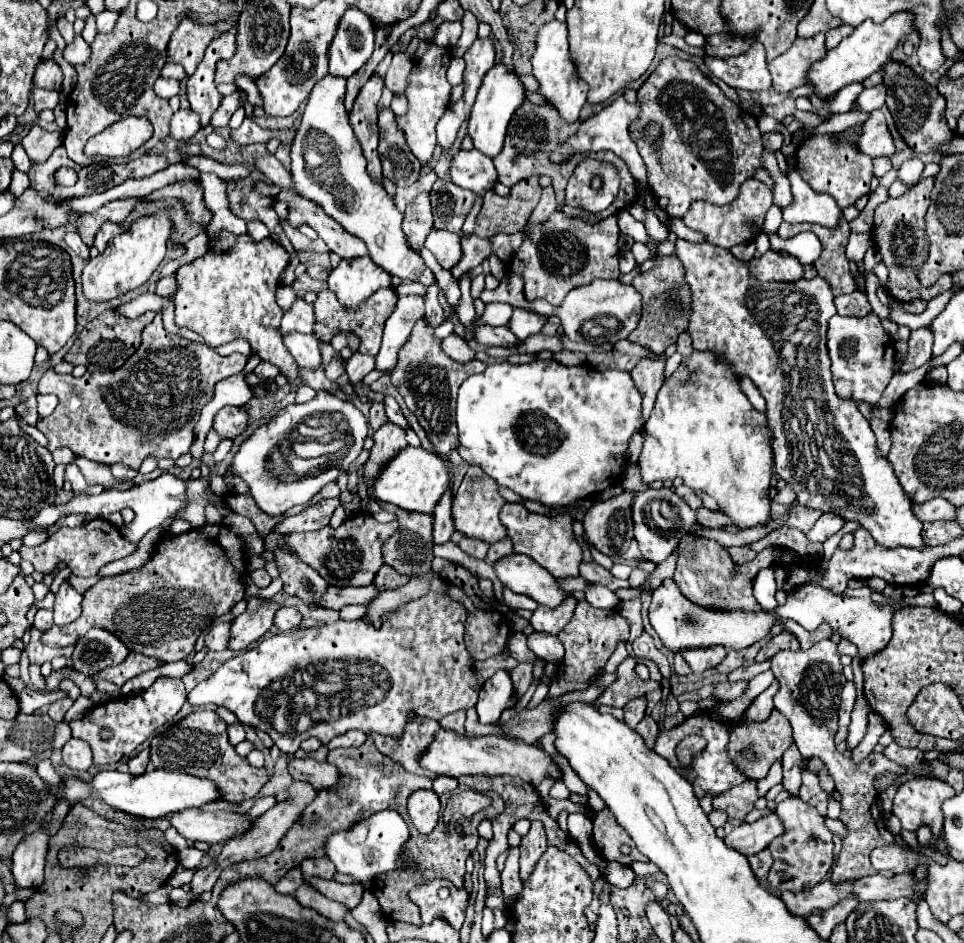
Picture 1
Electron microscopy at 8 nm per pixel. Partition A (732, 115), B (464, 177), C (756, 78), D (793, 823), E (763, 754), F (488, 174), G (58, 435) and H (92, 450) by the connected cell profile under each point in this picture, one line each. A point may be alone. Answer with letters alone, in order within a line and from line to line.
A
B F
C
D
E
G H

